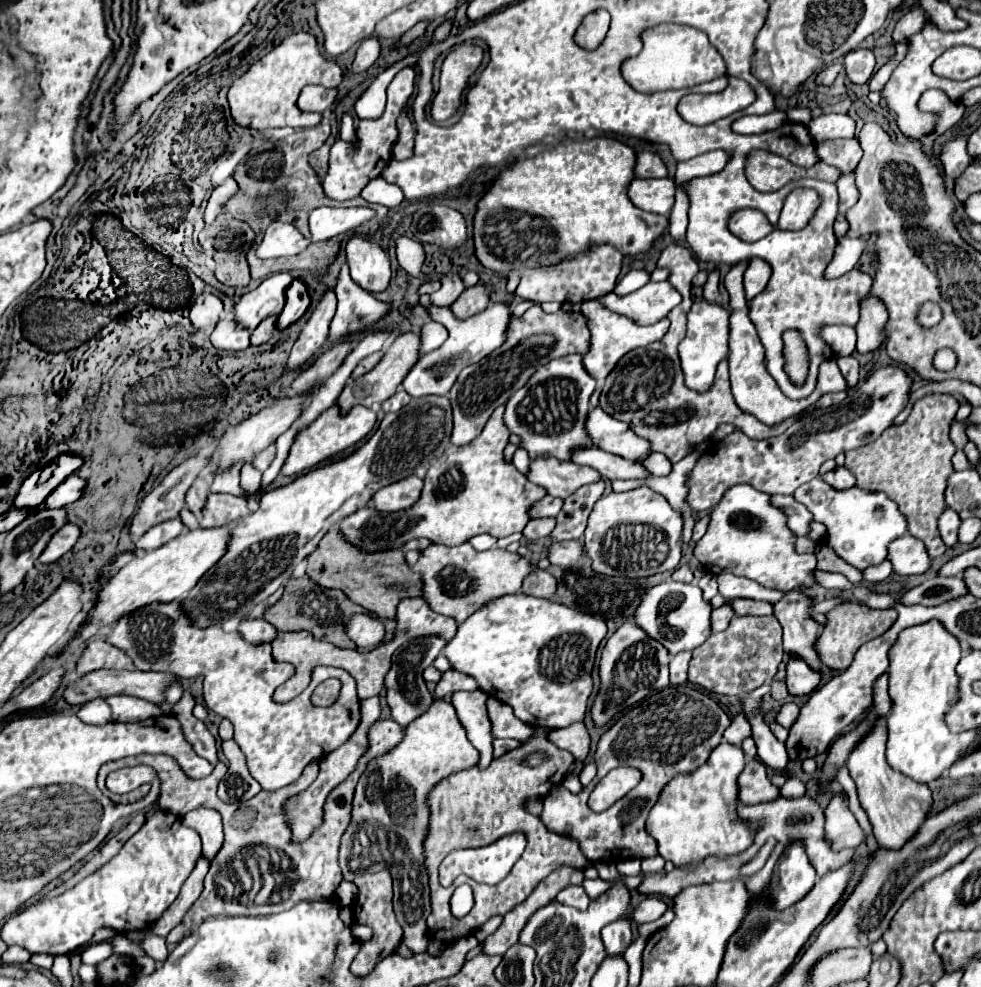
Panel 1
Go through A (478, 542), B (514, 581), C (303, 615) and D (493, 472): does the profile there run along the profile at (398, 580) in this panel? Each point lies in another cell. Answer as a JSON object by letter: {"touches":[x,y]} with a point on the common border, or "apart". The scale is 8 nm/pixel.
{"A":"apart","B":{"touches":[420,582]},"C":{"touches":[353,601]},"D":{"touches":[362,548]}}

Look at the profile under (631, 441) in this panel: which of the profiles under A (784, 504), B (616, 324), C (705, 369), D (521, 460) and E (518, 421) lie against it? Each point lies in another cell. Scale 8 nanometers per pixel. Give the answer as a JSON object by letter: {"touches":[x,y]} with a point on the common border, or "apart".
{"A":"apart","B":"apart","C":"apart","D":"apart","E":{"touches":[584,426]}}

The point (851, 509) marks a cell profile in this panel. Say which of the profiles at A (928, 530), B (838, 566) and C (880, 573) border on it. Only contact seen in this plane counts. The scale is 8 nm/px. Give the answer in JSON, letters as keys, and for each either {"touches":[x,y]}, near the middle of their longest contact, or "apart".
{"A":{"touches":[890,499]},"B":{"touches":[840,558]},"C":{"touches":[873,564]}}

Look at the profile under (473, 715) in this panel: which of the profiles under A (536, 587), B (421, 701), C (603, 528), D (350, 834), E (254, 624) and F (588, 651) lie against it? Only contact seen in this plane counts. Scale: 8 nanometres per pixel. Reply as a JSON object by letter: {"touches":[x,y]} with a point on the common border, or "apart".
{"A":"apart","B":"apart","C":"apart","D":{"touches":[465,733]},"E":"apart","F":{"touches":[483,691]}}

